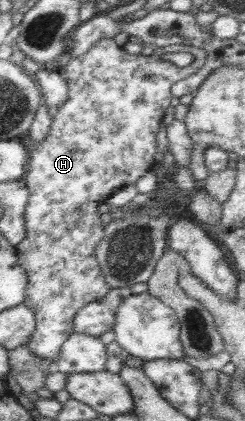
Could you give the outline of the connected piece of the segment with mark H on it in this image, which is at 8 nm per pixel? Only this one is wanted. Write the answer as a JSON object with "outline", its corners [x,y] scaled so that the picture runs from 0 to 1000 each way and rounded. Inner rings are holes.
{"outline":[[[424,90],[400,95],[388,109],[371,112],[339,133],[302,138],[282,145],[245,173],[253,183],[278,192],[278,235],[257,245],[257,252],[237,254],[237,266],[212,280],[216,290],[204,299],[192,325],[163,340],[131,337],[131,347],[110,354],[114,380],[102,399],[102,416],[94,425],[110,437],[118,456],[118,485],[102,494],[102,532],[106,558],[102,565],[65,584],[65,596],[78,613],[78,632],[102,641],[114,672],[102,691],[102,713],[90,717],[118,736],[131,736],[143,748],[147,772],[118,812],[106,824],[151,846],[196,850],[196,855],[229,855],[249,819],[273,808],[273,800],[302,789],[302,751],[327,732],[339,732],[363,717],[420,708],[457,684],[437,675],[412,639],[404,639],[404,622],[388,603],[388,584],[412,575],[429,556],[420,527],[404,513],[404,492],[433,480],[449,463],[494,451],[494,447],[551,437],[600,409],[629,404],[641,394],[633,390],[633,368],[641,363],[645,340],[637,333],[641,316],[657,304],[657,292],[669,273],[682,273],[682,261],[694,257],[706,226],[698,223],[694,204],[747,190],[751,185],[780,183],[841,150],[845,126],[808,116],[800,109],[780,107],[682,107],[673,119],[633,119],[633,128],[588,133],[567,128],[531,128],[502,116],[461,90]],[[682,124],[771,124],[788,128],[796,140],[755,159],[722,159],[706,147],[661,143],[657,128]]]}

